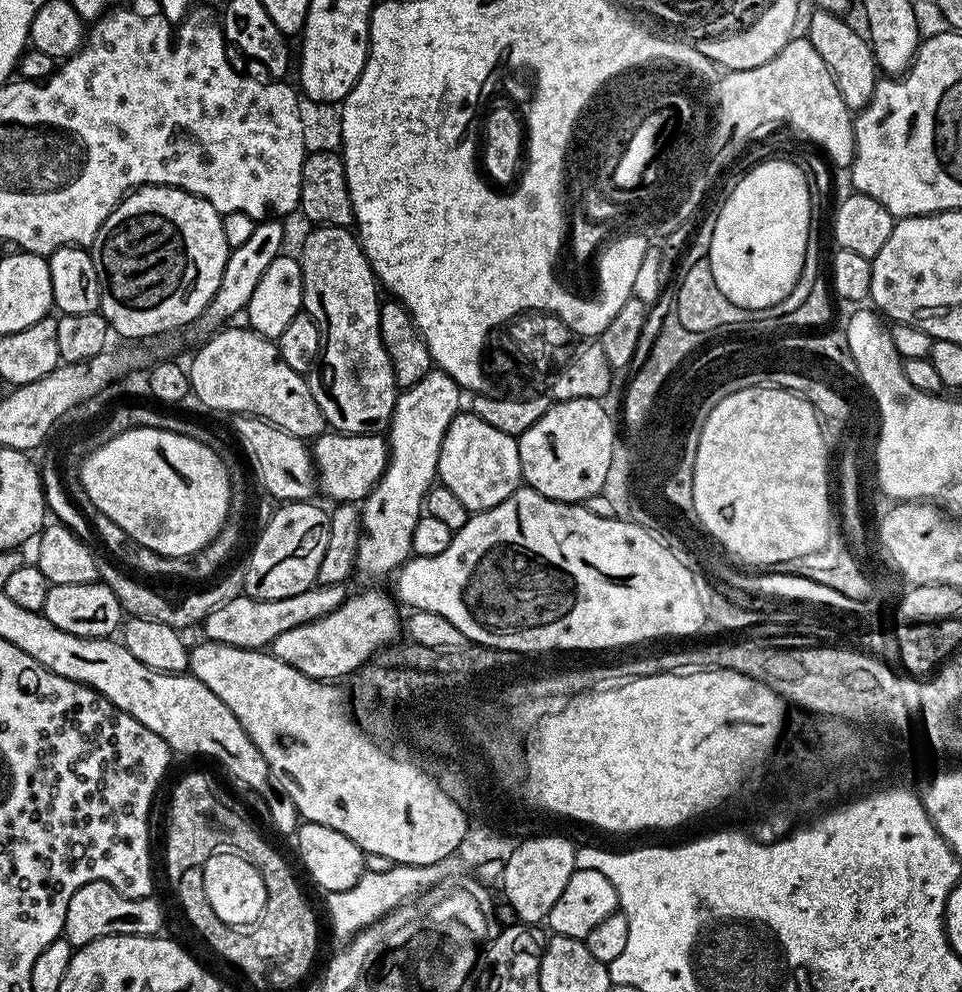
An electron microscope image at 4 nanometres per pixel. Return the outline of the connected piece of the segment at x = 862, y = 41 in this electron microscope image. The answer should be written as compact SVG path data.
M816 10L813 13L808 20L806 38L814 46L814 50L818 50L822 62L826 62L826 70L830 70L834 86L838 86L838 94L842 94L842 102L846 102L848 111L853 114L860 112L870 102L878 79L876 59L867 35L863 31L855 32L844 21L843 15L823 10Z

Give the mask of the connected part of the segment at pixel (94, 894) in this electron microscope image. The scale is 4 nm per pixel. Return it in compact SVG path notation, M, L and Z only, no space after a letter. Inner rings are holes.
M105 880L90 882L74 890L74 898L66 906L63 939L69 940L73 949L107 936L154 936L164 924L164 912L152 896L134 898L114 890Z

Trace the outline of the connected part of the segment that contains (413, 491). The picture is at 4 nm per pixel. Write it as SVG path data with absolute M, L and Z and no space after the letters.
M439 370L428 372L426 378L422 378L422 382L403 389L397 395L392 421L386 429L388 464L384 467L379 482L372 488L372 493L362 501L360 508L360 537L355 566L357 573L361 572L364 576L391 577L400 565L406 563L412 556L414 526L422 515L424 497L438 476L436 467L442 450L442 438L450 422L454 422L454 418L462 411L460 395L462 395L460 385L454 382L454 378L450 378L450 374Z

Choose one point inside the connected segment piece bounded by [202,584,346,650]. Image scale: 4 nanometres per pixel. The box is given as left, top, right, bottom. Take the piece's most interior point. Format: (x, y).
(245, 622)

